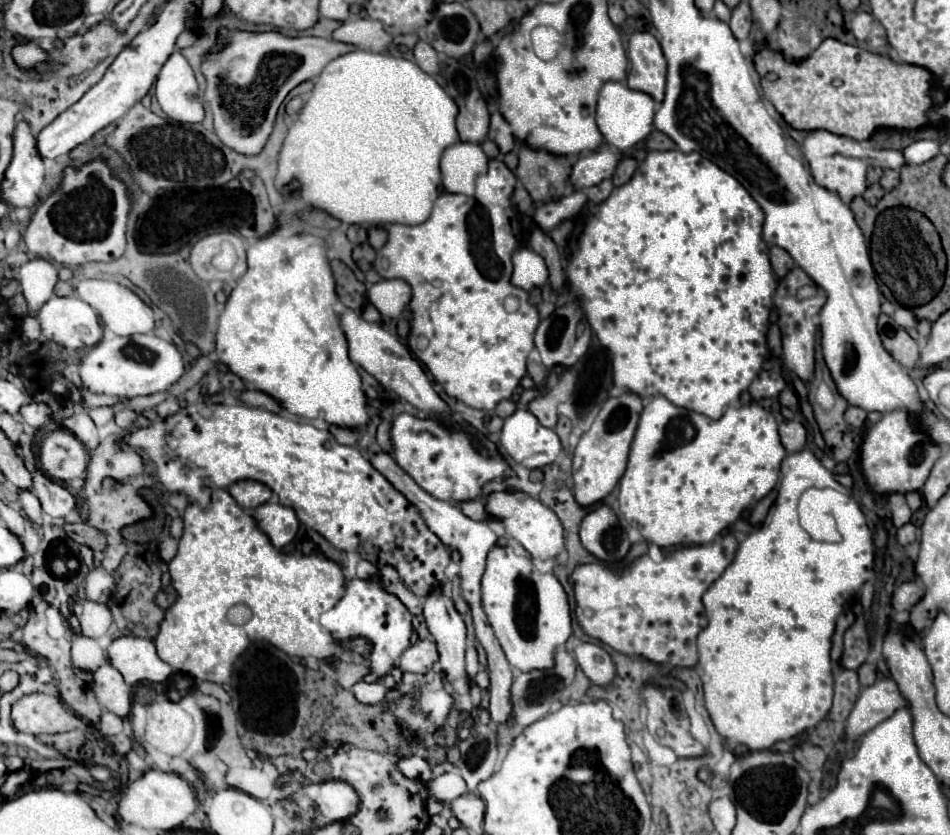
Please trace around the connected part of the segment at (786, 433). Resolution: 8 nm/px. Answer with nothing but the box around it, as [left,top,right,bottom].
[778,421,806,453]

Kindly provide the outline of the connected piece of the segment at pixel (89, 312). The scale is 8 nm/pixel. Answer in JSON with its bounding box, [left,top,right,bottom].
[38,295,102,349]

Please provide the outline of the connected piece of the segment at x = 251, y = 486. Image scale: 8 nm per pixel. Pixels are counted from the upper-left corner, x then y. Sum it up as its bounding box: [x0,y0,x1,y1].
[228,481,272,509]

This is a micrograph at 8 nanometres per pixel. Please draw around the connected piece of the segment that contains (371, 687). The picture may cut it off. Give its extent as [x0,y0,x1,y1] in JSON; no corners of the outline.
[352,681,386,705]

